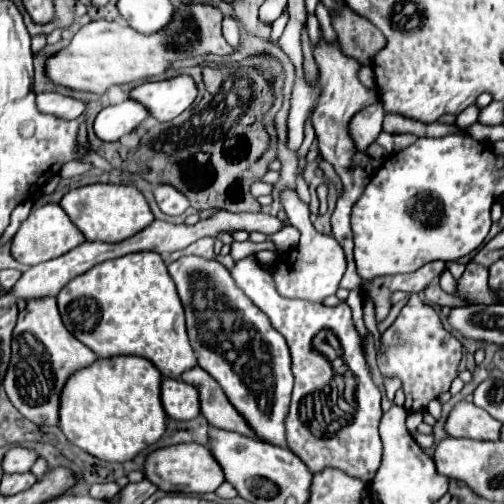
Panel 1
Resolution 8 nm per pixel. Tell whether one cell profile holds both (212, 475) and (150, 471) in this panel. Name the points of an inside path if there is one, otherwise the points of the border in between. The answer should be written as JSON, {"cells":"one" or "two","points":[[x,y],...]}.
{"cells":"one","points":[[187,459],[156,456]]}

